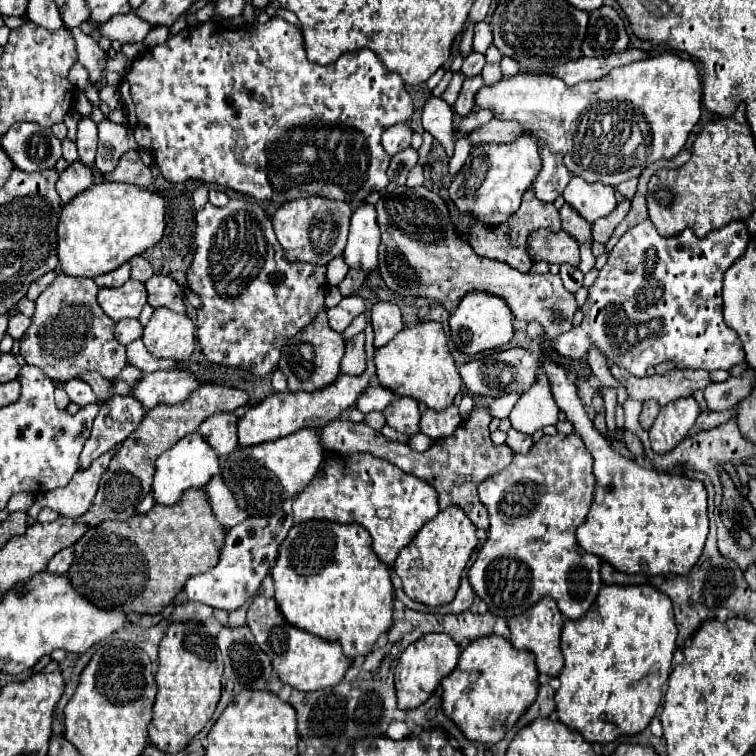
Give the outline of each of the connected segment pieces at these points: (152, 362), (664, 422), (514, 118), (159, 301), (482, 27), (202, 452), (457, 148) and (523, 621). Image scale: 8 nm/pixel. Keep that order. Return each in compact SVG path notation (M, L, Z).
M136 340L132 342L130 346L126 346L126 356L128 356L128 362L136 368L140 368L142 372L146 370L170 370L170 368L178 368L178 364L174 360L158 360L154 358L152 354L146 352L146 346L142 340Z
M692 396L678 398L678 400L662 406L658 418L654 420L654 424L650 428L652 450L658 454L664 454L664 452L676 448L678 442L688 436L698 414L700 414L700 408Z
M664 52L660 56L654 56L654 58L646 58L646 60L640 60L640 62L632 62L628 66L622 66L622 68L614 68L610 74L598 78L598 80L588 80L588 82L578 82L574 86L568 86L566 82L562 82L560 78L556 76L534 76L534 74L518 74L514 78L508 78L508 80L500 80L492 86L484 84L476 96L474 96L476 104L480 108L488 108L494 112L496 118L504 118L508 122L518 122L522 124L530 134L538 136L540 140L544 138L546 144L548 144L548 150L552 154L560 154L562 160L566 162L566 168L574 174L574 176L582 176L586 182L602 182L602 184L608 184L608 186L616 186L628 178L634 178L634 176L640 176L640 172L650 166L652 162L658 162L660 158L674 158L682 146L686 144L690 132L694 130L694 126L698 124L700 116L702 116L702 78L700 78L700 72L698 72L698 66L690 60L690 58L682 58L678 54L670 54L670 52Z
M152 276L146 282L148 290L148 304L152 308L166 306L172 312L184 312L184 298L182 298L182 288L170 278L170 276Z
M480 22L474 26L474 50L476 52L486 52L486 48L492 44L492 34L490 26L486 22Z
M198 432L188 434L156 460L156 472L152 484L156 504L174 504L180 498L180 494L188 488L204 490L206 484L212 480L212 476L218 474L218 470L220 470L220 458L218 454L214 454L214 448L202 438L202 434Z
M468 136L458 138L458 140L454 142L454 154L452 154L452 158L450 158L450 174L452 174L452 176L456 176L456 174L462 170L466 158L470 156L470 150L472 150L472 144L470 144Z
M542 598L530 610L522 612L520 616L514 616L508 622L508 626L510 626L510 642L512 642L512 646L528 650L528 652L532 652L536 656L538 672L556 678L564 668L564 656L562 656L562 650L560 650L562 624L564 624L564 616L558 610L556 602L552 598Z

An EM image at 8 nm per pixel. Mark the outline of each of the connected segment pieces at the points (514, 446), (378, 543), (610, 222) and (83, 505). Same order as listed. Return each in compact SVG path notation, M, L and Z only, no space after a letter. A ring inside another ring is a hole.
M510 428L508 430L508 438L506 438L506 446L514 452L514 454L528 454L530 452L530 448L532 448L532 436L528 436L528 434L522 434L522 432L518 432L518 430L514 430L514 428Z
M332 454L324 458L310 486L306 486L294 498L292 512L296 524L304 520L320 520L320 518L338 524L352 524L352 522L362 524L372 536L372 548L378 554L378 558L388 566L392 566L398 552L416 536L416 532L426 522L430 522L440 512L440 508L438 508L438 494L434 486L430 486L428 482L420 482L416 476L400 470L392 462L386 462L384 458L374 458L374 454Z
M622 200L622 202L614 208L614 212L610 212L608 216L596 220L596 222L592 224L592 240L594 240L594 242L602 242L602 244L608 242L610 236L612 236L612 232L614 232L614 228L624 220L624 216L628 214L628 210L630 210L630 200Z
M118 446L114 450L102 454L102 458L96 458L86 470L78 470L66 486L42 494L26 514L34 520L38 510L42 506L48 506L48 508L52 508L58 514L68 516L68 518L82 516L90 508L90 502L92 502L92 498L98 490L100 476L108 468L108 464L110 464L112 456L116 454L116 450L118 450Z

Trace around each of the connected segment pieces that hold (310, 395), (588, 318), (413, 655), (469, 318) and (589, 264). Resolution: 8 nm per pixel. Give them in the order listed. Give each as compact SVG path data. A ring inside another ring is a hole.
M368 324L366 330L366 370L362 376L338 376L330 386L314 392L282 392L282 394L270 394L260 404L250 408L238 422L238 442L240 446L254 446L270 440L278 440L284 436L290 436L302 428L316 428L322 430L328 422L342 416L344 410L352 408L354 402L360 398L360 394L370 386L372 378L376 378L374 368L374 344L372 344L372 326Z
M644 220L630 228L618 244L612 248L606 266L600 270L596 282L588 288L588 300L584 302L584 320L574 330L556 338L554 348L562 356L584 358L590 348L598 348L600 354L608 362L618 362L626 372L636 378L646 376L650 366L658 366L662 362L672 362L676 368L702 368L702 370L730 370L736 364L744 362L744 350L740 338L730 330L722 318L722 274L730 268L730 264L746 252L750 242L750 232L744 222L730 222L720 230L712 230L706 238L696 238L692 230L684 230L674 238L664 238L656 232L650 220ZM616 312L626 312L628 318L628 340L630 348L622 350L616 346L616 330L612 330Z
M426 634L418 642L410 644L402 652L400 662L396 666L396 676L394 676L398 708L410 710L410 708L418 708L420 704L424 704L428 696L434 692L434 688L440 684L440 680L456 668L458 656L460 656L458 644L446 634Z
M470 292L466 294L466 298L462 298L458 308L450 316L452 342L460 352L470 356L484 350L506 346L514 336L512 320L514 314L506 306L506 302L502 302L502 298L494 298L494 294L486 294L486 292Z
M580 244L580 256L582 256L582 260L580 260L578 268L580 268L582 274L588 274L588 270L592 270L594 262L596 262L596 258L594 258L594 254L590 250L590 244Z

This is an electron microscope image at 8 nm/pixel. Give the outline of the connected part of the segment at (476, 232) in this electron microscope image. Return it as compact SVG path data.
M526 190L518 212L510 218L510 222L504 222L502 226L486 226L486 224L478 222L478 218L474 214L470 214L468 242L470 242L472 250L478 256L490 258L490 260L500 260L500 262L506 262L508 266L512 266L512 268L516 268L520 272L528 272L530 270L530 264L532 264L532 258L526 252L526 242L528 242L528 236L534 230L540 230L540 228L554 230L554 232L560 230L560 214L558 214L558 208L554 204L550 204L550 202L542 202L542 200L534 198L534 190Z

